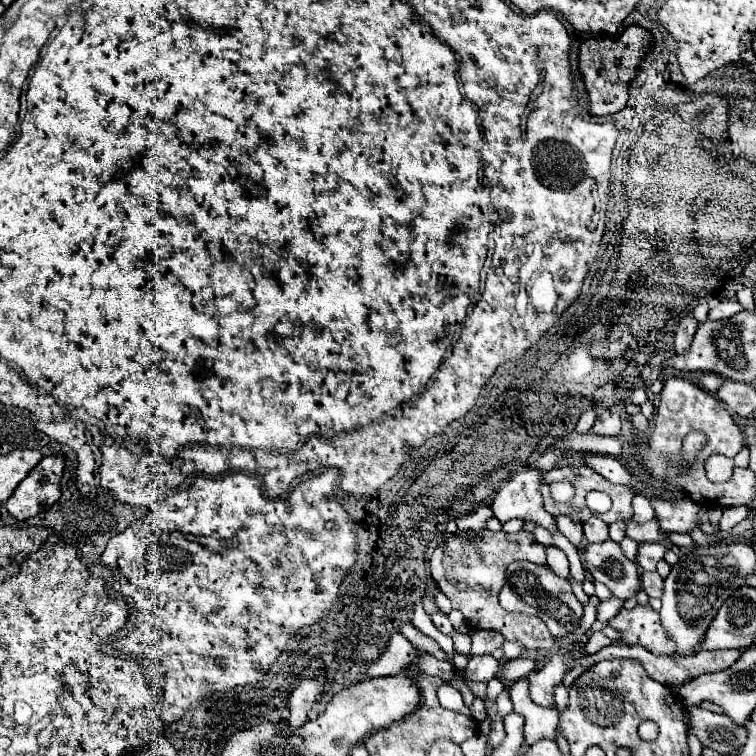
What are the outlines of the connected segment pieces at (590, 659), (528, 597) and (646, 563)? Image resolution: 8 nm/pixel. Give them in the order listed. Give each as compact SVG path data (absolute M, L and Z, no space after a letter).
M613 642L611 646L603 648L603 652L595 654L595 656L585 656L585 658L581 658L579 664L581 664L581 666L591 666L591 664L597 664L597 662L601 662L601 660L633 658L633 660L641 662L641 666L645 668L645 672L647 672L653 680L657 680L657 682L661 682L661 684L677 686L677 684L683 684L683 682L687 682L687 680L691 680L691 678L697 678L697 676L701 676L701 674L725 670L725 668L729 668L739 656L741 656L739 650L699 650L699 652L691 654L691 656L677 656L677 654L673 654L673 656L655 656L655 654L647 652L645 648L627 646L627 644L623 644L623 642Z
M513 562L507 568L507 580L499 594L499 602L509 612L521 612L539 616L553 636L565 636L581 620L583 606L575 598L571 590L571 582L565 578L559 578L547 564L533 564L533 562Z
M643 542L643 544L639 546L639 552L637 552L637 562L639 562L639 566L641 566L643 570L649 570L649 572L651 572L651 570L655 570L657 562L663 560L665 552L667 552L667 546L663 546L663 544Z

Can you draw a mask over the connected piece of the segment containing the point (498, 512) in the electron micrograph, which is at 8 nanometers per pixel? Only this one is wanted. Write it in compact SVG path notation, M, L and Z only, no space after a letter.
M527 468L525 472L519 472L511 480L507 480L491 504L495 518L501 524L519 518L523 522L533 522L547 530L555 530L557 526L553 516L547 514L543 508L543 500L539 492L541 480L543 474L533 468Z

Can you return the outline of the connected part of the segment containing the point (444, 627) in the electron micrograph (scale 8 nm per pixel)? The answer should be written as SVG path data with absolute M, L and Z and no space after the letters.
M435 612L435 614L431 616L431 620L433 620L433 624L435 624L443 634L451 636L449 632L453 630L453 626L451 626L451 622L449 622L449 616L447 616L447 614L443 614L443 612Z

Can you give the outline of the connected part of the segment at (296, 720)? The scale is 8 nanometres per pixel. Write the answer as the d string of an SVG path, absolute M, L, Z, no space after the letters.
M323 672L317 678L303 678L299 686L289 696L289 724L293 728L299 728L305 724L309 710L313 708L313 702L317 700L317 694L323 690L325 678Z

